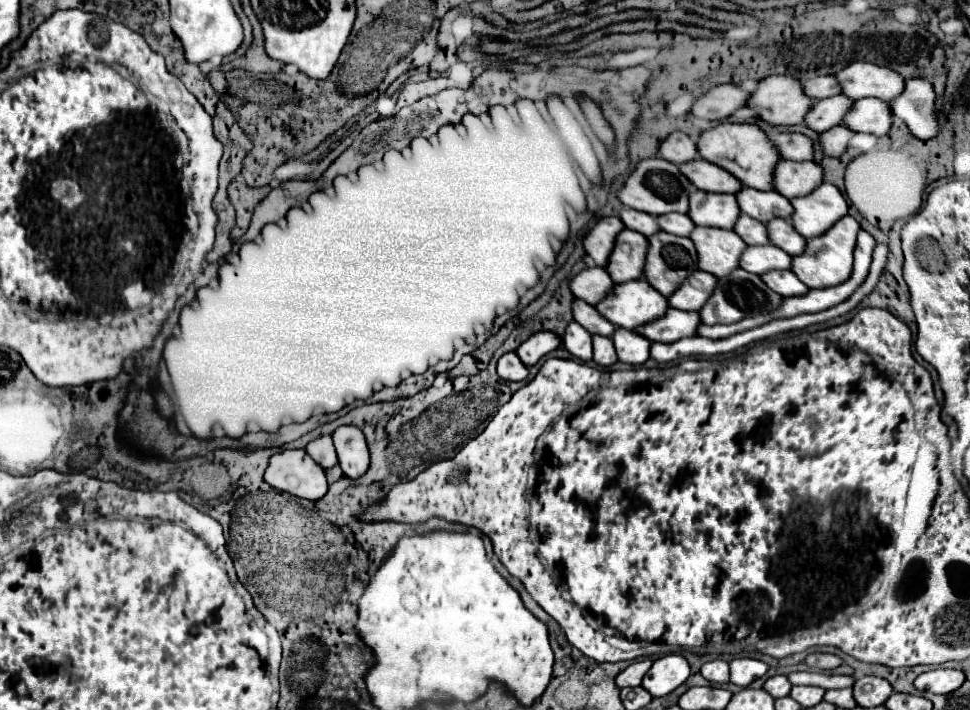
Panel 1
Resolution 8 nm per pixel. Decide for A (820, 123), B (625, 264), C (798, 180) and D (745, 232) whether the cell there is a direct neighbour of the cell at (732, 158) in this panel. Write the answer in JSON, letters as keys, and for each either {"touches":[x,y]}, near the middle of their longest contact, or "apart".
{"A":"apart","B":"apart","C":{"touches":[772,174]},"D":"apart"}

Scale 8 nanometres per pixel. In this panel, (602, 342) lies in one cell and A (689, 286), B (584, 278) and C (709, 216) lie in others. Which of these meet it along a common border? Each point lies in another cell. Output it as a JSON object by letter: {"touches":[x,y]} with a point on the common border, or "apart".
{"A":"apart","B":"apart","C":"apart"}

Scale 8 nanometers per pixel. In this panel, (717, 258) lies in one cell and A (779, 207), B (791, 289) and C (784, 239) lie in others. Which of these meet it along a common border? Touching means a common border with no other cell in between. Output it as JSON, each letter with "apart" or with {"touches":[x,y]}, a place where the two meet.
{"A":"apart","B":"apart","C":"apart"}

